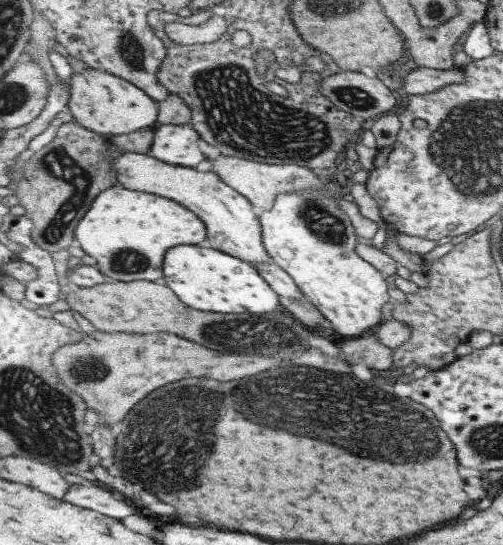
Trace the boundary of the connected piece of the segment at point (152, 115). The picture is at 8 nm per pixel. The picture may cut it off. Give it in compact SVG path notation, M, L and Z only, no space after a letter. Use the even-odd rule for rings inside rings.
M86 67L77 72L73 69L72 96L69 110L78 124L100 133L104 137L114 134L130 134L139 130L148 130L159 118L159 102L128 79L119 78L107 71Z

